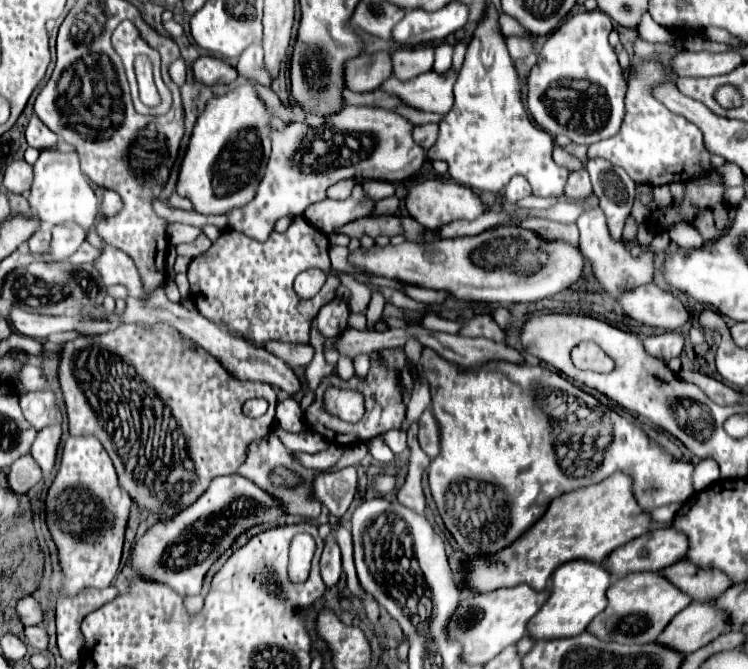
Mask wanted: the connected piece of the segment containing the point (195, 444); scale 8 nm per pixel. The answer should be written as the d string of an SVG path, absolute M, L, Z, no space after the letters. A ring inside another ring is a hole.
M152 324L152 326L118 326L116 330L110 330L106 334L98 334L94 338L86 338L80 336L72 342L66 342L62 352L60 352L60 364L58 364L58 382L60 382L60 390L64 394L64 402L66 402L66 412L68 412L68 430L72 436L80 436L80 434L94 434L102 446L106 448L106 452L110 454L120 484L122 488L132 496L134 502L138 502L140 508L150 508L150 512L162 512L160 518L170 518L176 512L180 512L182 508L190 506L208 486L216 476L224 476L224 474L234 474L238 470L238 466L244 462L246 458L246 448L252 440L262 438L264 434L268 434L272 430L275 420L275 410L277 406L277 396L268 382L246 382L246 380L236 380L220 362L218 358L214 358L212 354L206 354L206 350L202 350L200 346L190 346L182 340L184 336L180 336L178 332L172 330L172 326L166 324ZM248 398L266 398L270 402L270 408L264 416L260 418L248 418L242 414L242 404Z

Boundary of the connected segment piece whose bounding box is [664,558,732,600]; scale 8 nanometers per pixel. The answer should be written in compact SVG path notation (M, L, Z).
M680 560L664 570L664 576L674 582L682 592L690 594L692 600L698 598L718 598L726 592L726 588L732 584L722 570L714 568L700 568L690 560Z

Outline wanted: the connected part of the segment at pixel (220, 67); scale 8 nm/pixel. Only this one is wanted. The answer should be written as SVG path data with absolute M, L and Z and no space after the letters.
M200 56L192 64L192 72L194 72L194 78L206 86L230 84L238 78L238 70L232 64L214 56Z

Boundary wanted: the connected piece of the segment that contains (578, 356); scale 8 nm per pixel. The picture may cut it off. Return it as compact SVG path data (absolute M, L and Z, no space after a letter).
M580 342L572 354L574 366L580 370L594 370L594 372L610 372L614 368L612 358L604 354L604 350L594 342Z

